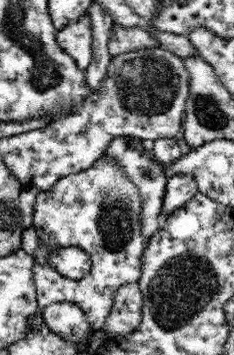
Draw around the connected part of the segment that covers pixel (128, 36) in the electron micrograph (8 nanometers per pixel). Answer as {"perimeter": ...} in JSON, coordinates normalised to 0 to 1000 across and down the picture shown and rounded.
{"perimeter":[[[491,68],[470,76],[470,104],[462,104],[457,124],[474,161],[581,135],[675,130],[667,107],[632,96],[607,76],[513,76]]]}

